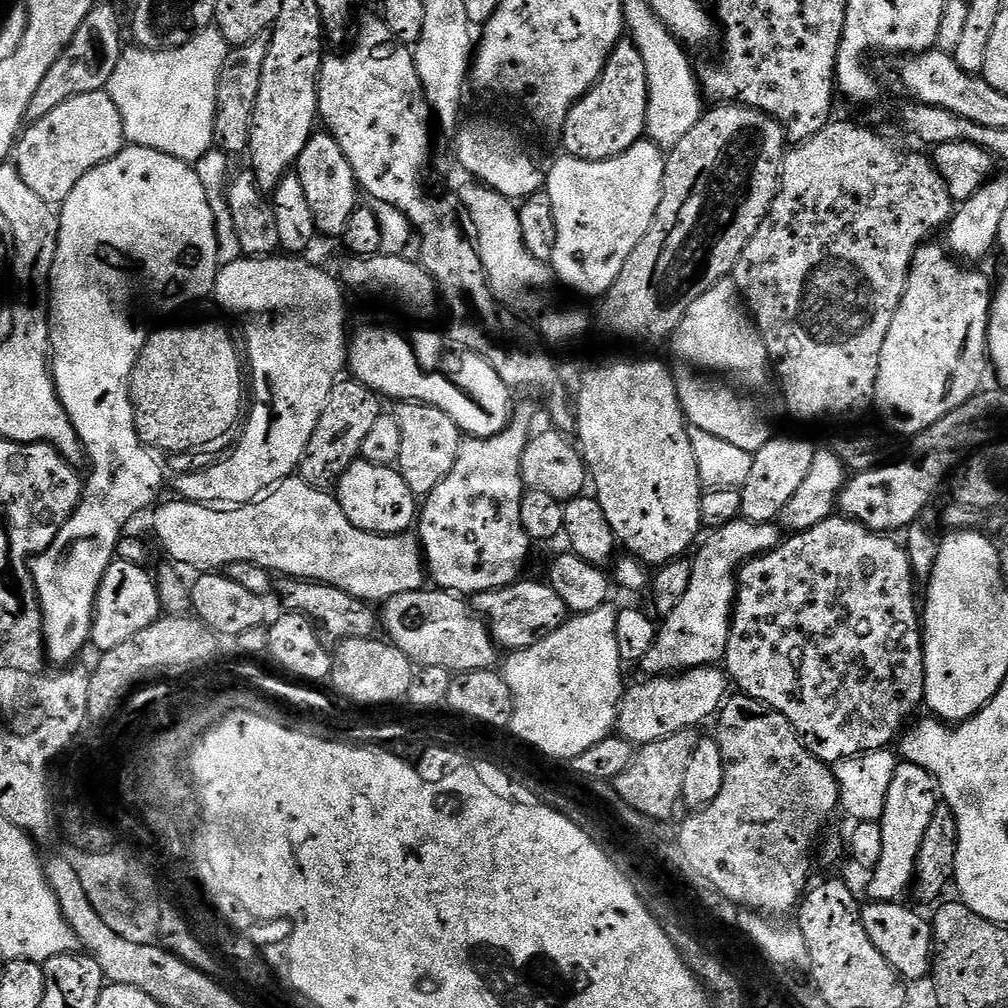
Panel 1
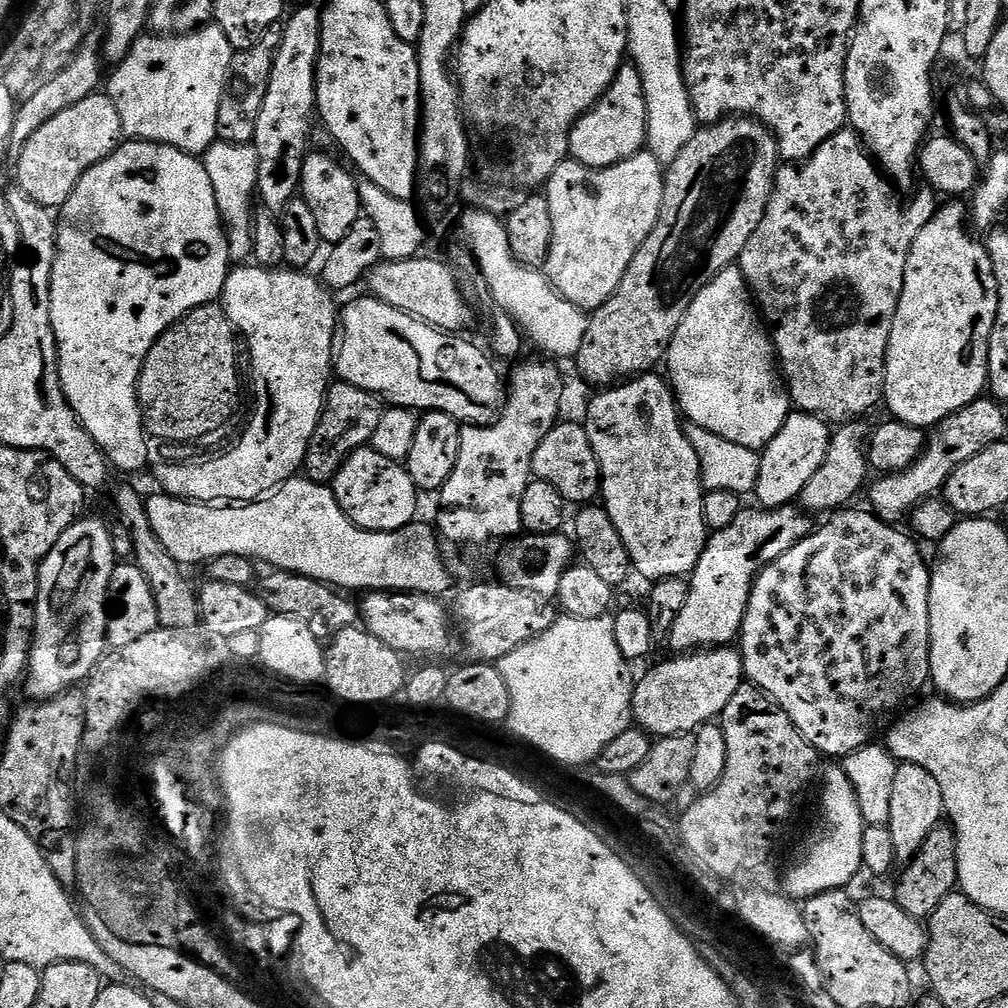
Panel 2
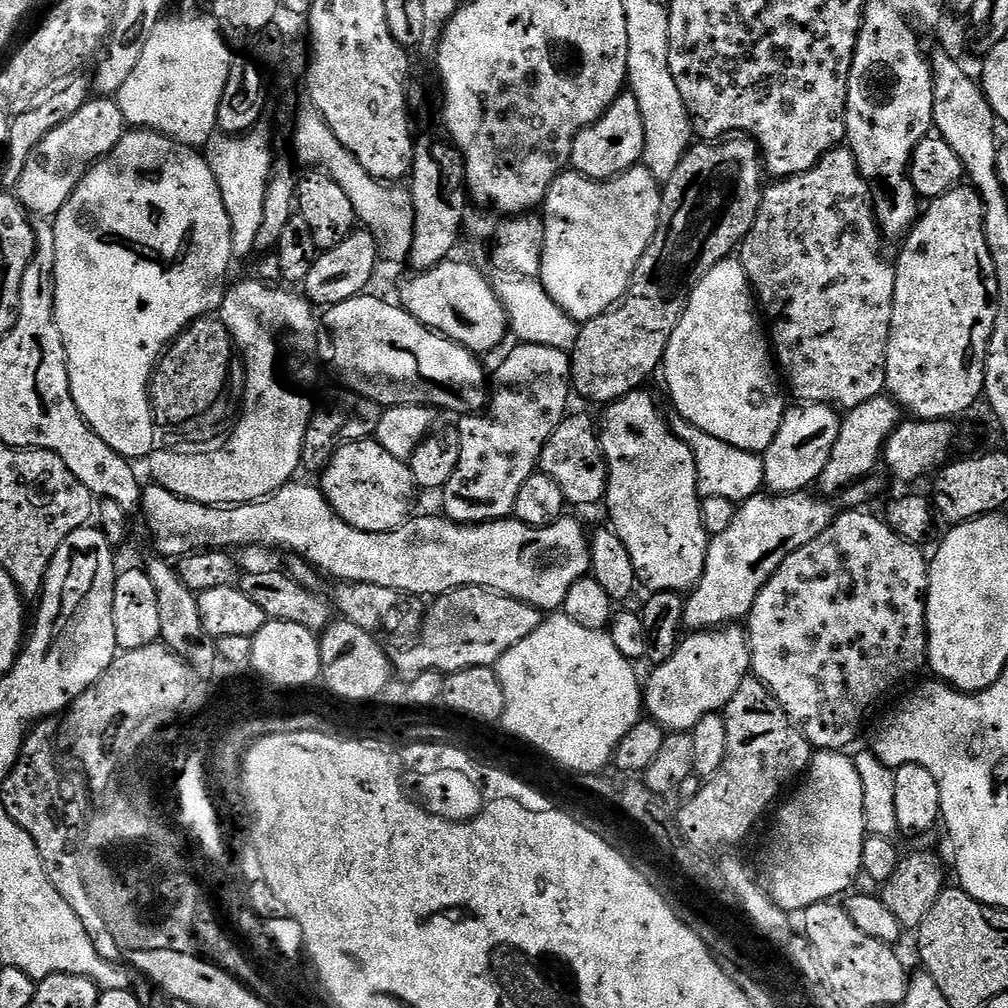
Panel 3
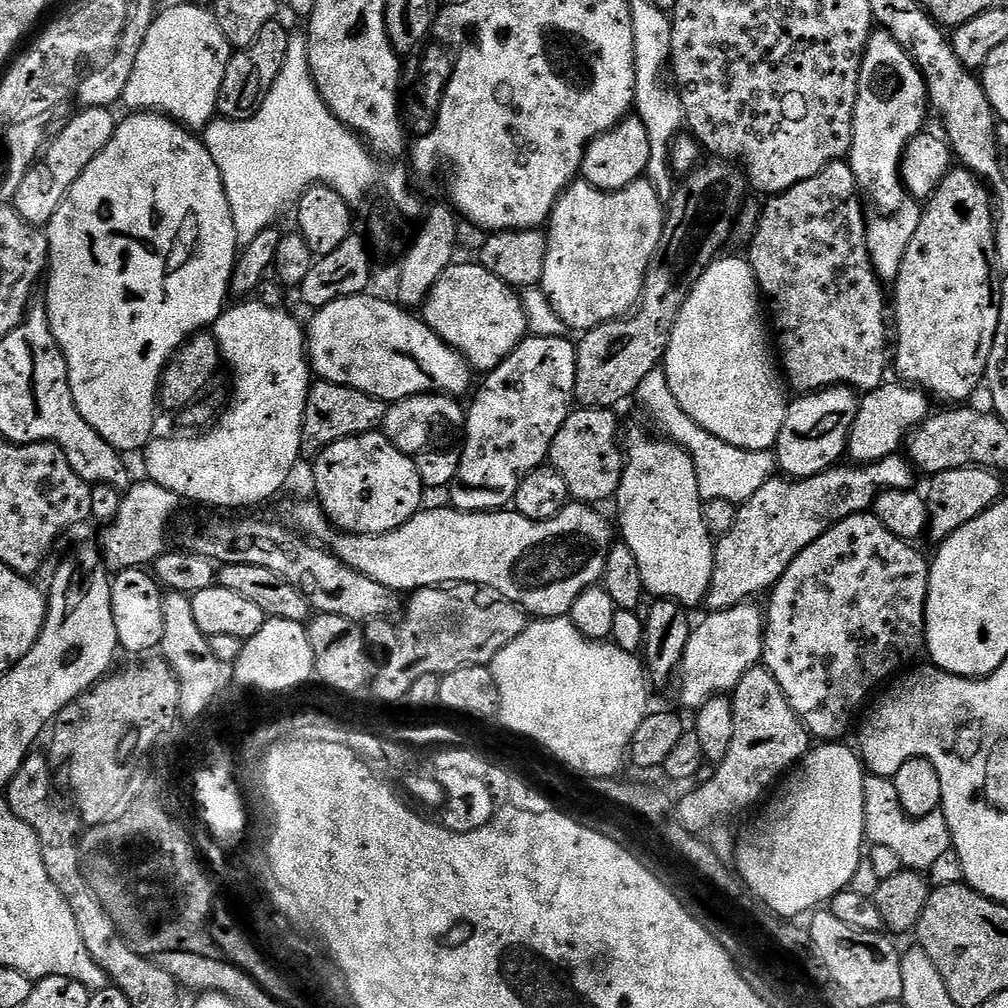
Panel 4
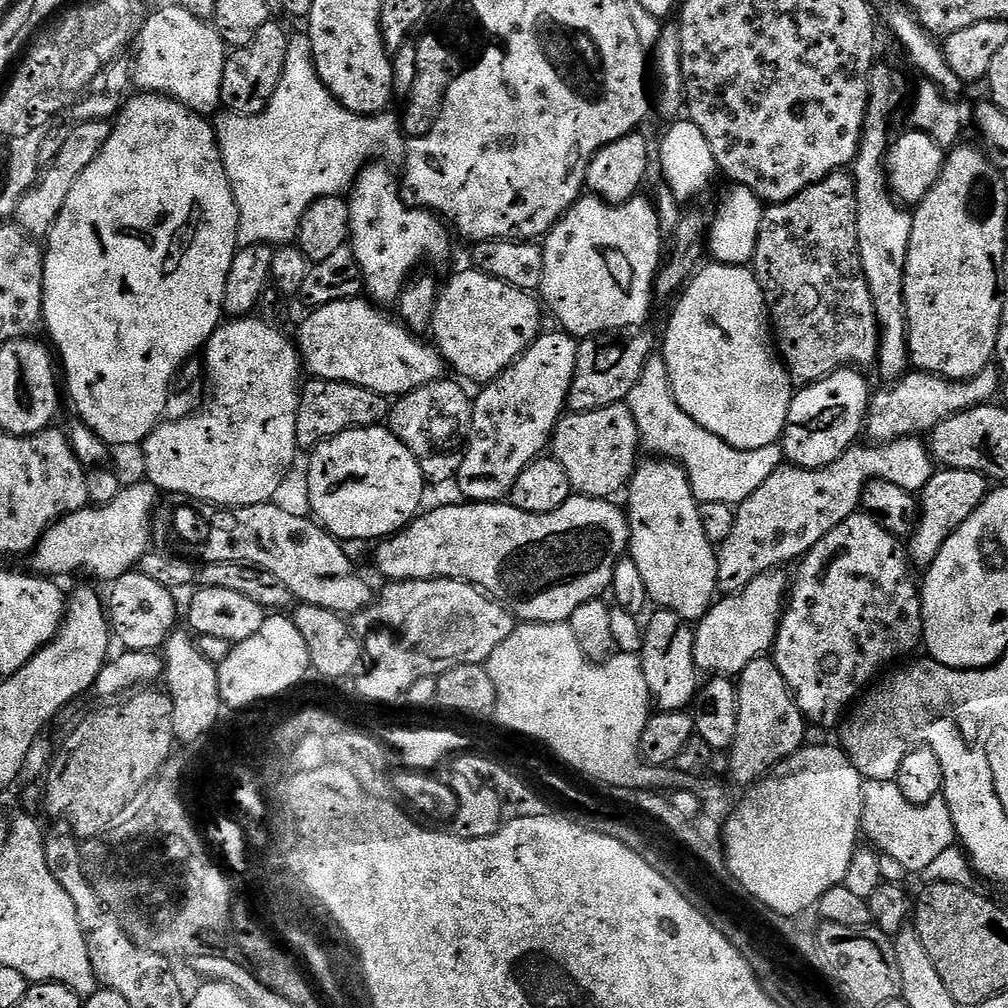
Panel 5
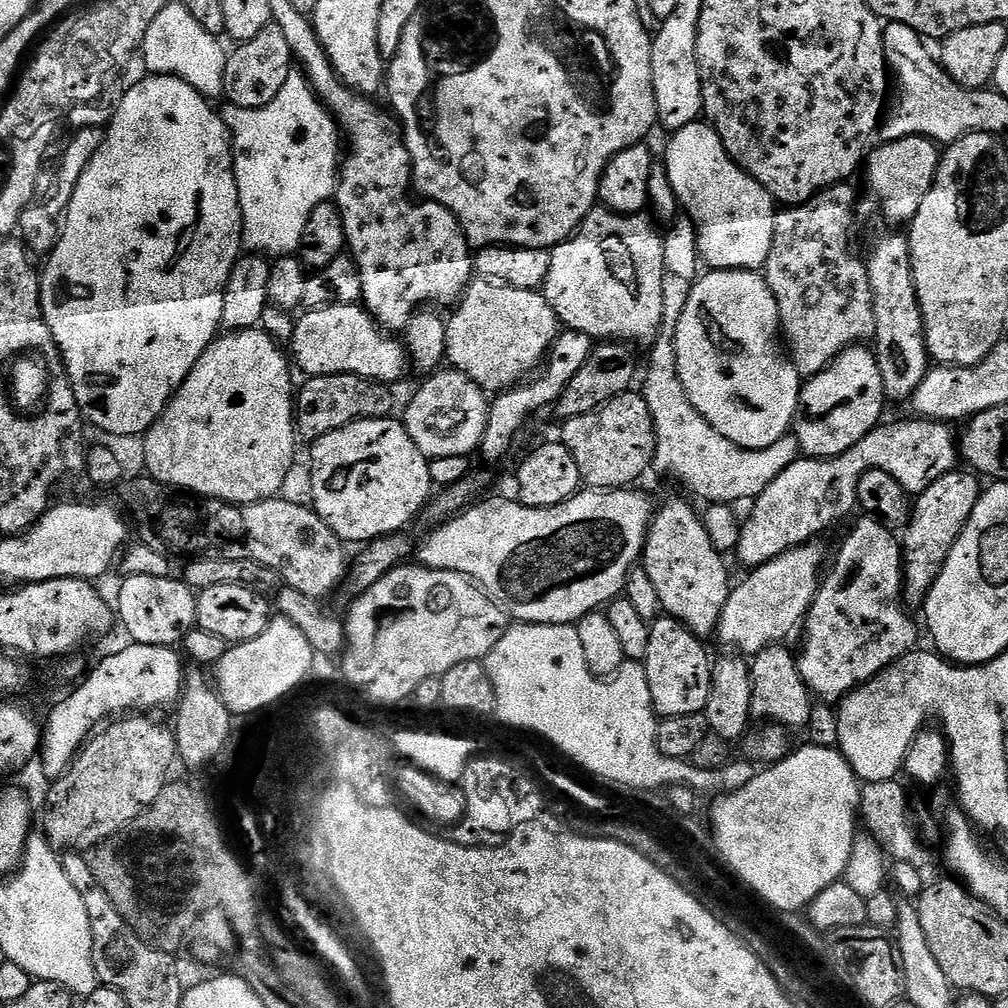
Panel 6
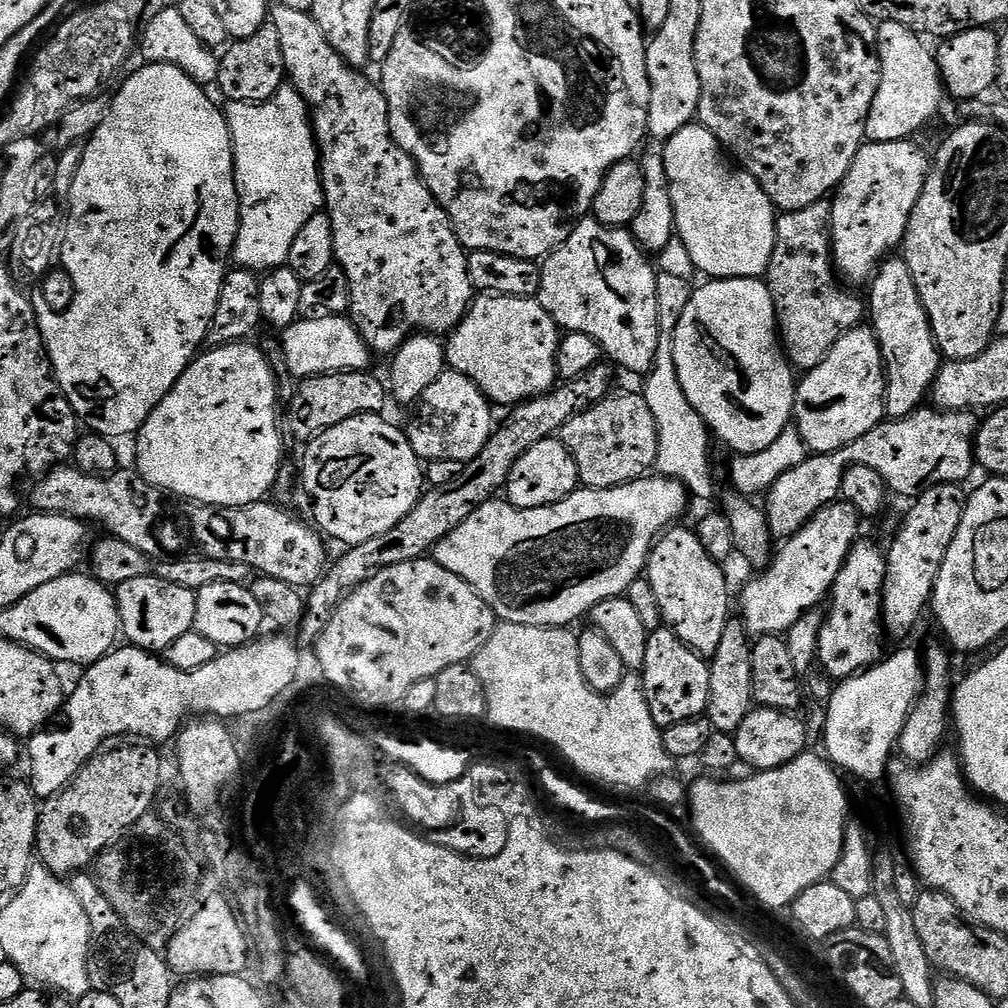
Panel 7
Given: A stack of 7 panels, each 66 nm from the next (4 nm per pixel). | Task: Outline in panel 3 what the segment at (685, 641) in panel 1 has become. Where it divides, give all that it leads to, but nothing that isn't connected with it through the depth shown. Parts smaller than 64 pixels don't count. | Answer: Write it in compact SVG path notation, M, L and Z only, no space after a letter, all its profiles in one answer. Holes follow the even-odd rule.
M811 491L803 492L781 492L779 494L757 494L743 501L737 507L734 514L734 522L730 522L727 530L722 534L711 537L708 542L708 553L706 554L706 566L702 570L702 578L698 578L696 587L687 593L684 601L684 623L685 629L692 632L703 632L709 628L722 628L735 625L743 621L748 611L754 606L762 586L770 582L770 578L794 554L794 550L802 550L806 542L814 542L822 530L826 530L836 519L837 509L832 509L831 499L823 495L811 496Z

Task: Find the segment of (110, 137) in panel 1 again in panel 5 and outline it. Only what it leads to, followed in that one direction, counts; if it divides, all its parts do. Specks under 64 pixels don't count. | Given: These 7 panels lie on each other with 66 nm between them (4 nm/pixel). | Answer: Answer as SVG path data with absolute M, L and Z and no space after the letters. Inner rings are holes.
M85 120L75 125L77 128L64 140L60 153L52 160L52 165L43 169L35 188L25 194L18 206L15 219L21 228L33 238L47 237L52 225L60 217L62 206L66 206L66 198L74 186L74 182L98 158L102 146L106 146L106 138L110 138L112 124L103 120ZM48 168L48 169L47 169Z

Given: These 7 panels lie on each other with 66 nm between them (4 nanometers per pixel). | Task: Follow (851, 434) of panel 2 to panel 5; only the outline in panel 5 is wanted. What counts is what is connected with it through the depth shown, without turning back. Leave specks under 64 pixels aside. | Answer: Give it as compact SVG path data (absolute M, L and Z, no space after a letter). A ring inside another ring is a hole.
M992 366L983 368L973 380L947 380L945 376L933 376L931 372L909 371L904 379L891 386L884 386L880 393L877 391L873 395L872 403L868 406L867 439L878 444L888 444L904 436L919 437L931 433L941 420L977 408L979 404L989 403L995 397L992 395L1000 388L999 374Z

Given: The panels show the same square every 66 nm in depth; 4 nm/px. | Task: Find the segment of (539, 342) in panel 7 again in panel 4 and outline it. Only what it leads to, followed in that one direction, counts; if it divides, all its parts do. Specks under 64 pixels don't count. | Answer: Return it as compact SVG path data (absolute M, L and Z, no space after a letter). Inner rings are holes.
M453 262L434 282L428 299L422 305L422 319L428 327L436 331L440 340L445 340L468 361L469 368L477 373L487 374L494 371L524 341L525 336L529 335L528 319L521 297L506 282L494 278L494 274L490 274L490 270L486 270L478 262L460 263Z

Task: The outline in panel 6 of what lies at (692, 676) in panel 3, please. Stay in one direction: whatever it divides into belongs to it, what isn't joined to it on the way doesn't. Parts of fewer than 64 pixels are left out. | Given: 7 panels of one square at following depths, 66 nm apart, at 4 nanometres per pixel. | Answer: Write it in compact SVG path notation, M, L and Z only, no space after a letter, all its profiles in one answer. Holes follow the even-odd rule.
M809 541L802 547L794 547L780 556L775 556L770 562L751 569L748 577L740 585L733 587L728 594L728 601L720 615L720 625L716 628L715 635L725 644L725 649L735 650L745 657L751 658L757 652L772 644L787 641L787 636L792 631L801 627L802 621L808 615L808 607L816 597L816 589L820 587L822 569L825 567L824 548L819 541Z

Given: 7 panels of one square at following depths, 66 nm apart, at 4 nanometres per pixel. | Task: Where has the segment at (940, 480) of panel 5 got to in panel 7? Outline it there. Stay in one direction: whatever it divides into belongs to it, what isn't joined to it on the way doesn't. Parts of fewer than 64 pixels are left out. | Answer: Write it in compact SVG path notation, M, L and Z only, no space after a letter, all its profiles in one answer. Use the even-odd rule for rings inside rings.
M936 484L925 488L911 501L912 509L904 525L897 530L892 545L887 545L882 619L889 637L910 635L920 615L929 607L946 550L950 550L950 542L954 542L954 534L958 534L962 522L966 503L966 492L962 489L960 484Z

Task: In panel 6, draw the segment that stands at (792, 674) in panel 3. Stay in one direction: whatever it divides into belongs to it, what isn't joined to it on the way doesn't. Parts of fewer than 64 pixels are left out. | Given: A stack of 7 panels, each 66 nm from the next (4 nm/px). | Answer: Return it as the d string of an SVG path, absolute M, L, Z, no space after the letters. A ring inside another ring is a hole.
M860 518L860 521L852 528L852 533L845 538L840 544L840 549L836 552L836 561L827 565L826 571L823 573L820 581L820 587L816 589L816 597L812 599L812 605L808 607L808 615L802 624L802 633L804 632L804 649L798 652L798 663L800 665L800 673L804 679L804 685L808 688L809 693L813 697L825 700L826 703L835 705L837 702L844 699L848 693L855 688L865 684L867 680L872 680L873 677L892 665L898 658L902 658L907 652L913 651L916 640L916 628L912 625L912 620L908 617L909 609L906 607L902 593L904 591L904 557L902 555L902 544L899 539L896 540L891 531L885 528L879 520L871 518Z

